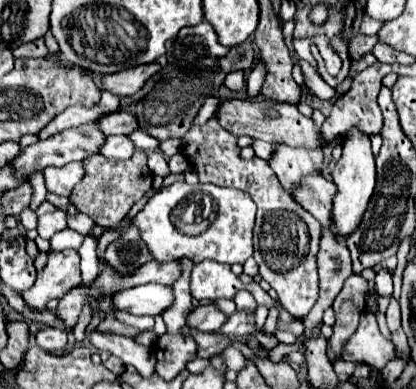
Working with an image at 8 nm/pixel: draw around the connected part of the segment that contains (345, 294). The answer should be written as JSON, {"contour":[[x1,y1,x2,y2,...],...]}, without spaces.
{"contour":[[351,275,345,281,341,293,335,297,333,309,337,321,333,325,333,335,327,347,327,357,333,363,341,359,347,337,351,337,351,333,355,333,355,329,359,327,359,317,365,311,365,293,367,293,367,281,361,275]]}

